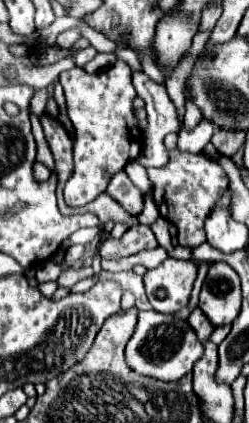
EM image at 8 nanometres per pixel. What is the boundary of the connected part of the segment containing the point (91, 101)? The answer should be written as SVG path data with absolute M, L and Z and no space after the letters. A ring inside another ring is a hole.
M118 59L115 64L111 64L107 70L95 72L95 74L87 74L83 68L71 68L67 72L61 72L61 86L65 90L65 98L69 102L69 118L73 120L73 128L75 132L75 170L71 180L66 182L64 188L65 202L71 207L81 207L88 204L99 194L105 192L111 176L119 170L125 168L127 162L135 160L141 152L141 130L137 124L137 116L135 116L135 108L133 108L133 100L137 96L133 84L131 84L131 68Z

